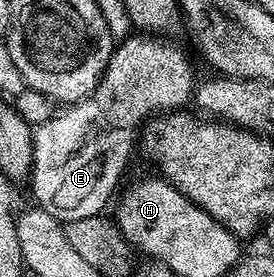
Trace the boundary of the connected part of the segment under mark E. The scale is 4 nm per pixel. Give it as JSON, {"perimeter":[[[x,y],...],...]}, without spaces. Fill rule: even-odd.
{"perimeter":[[[144,33],[121,40],[93,92],[35,128],[33,167],[28,186],[32,189],[33,202],[62,224],[99,216],[105,210],[110,193],[115,191],[133,149],[136,149],[146,121],[164,112],[175,112],[189,102],[195,84],[190,61],[176,46],[164,41],[167,40]]]}

